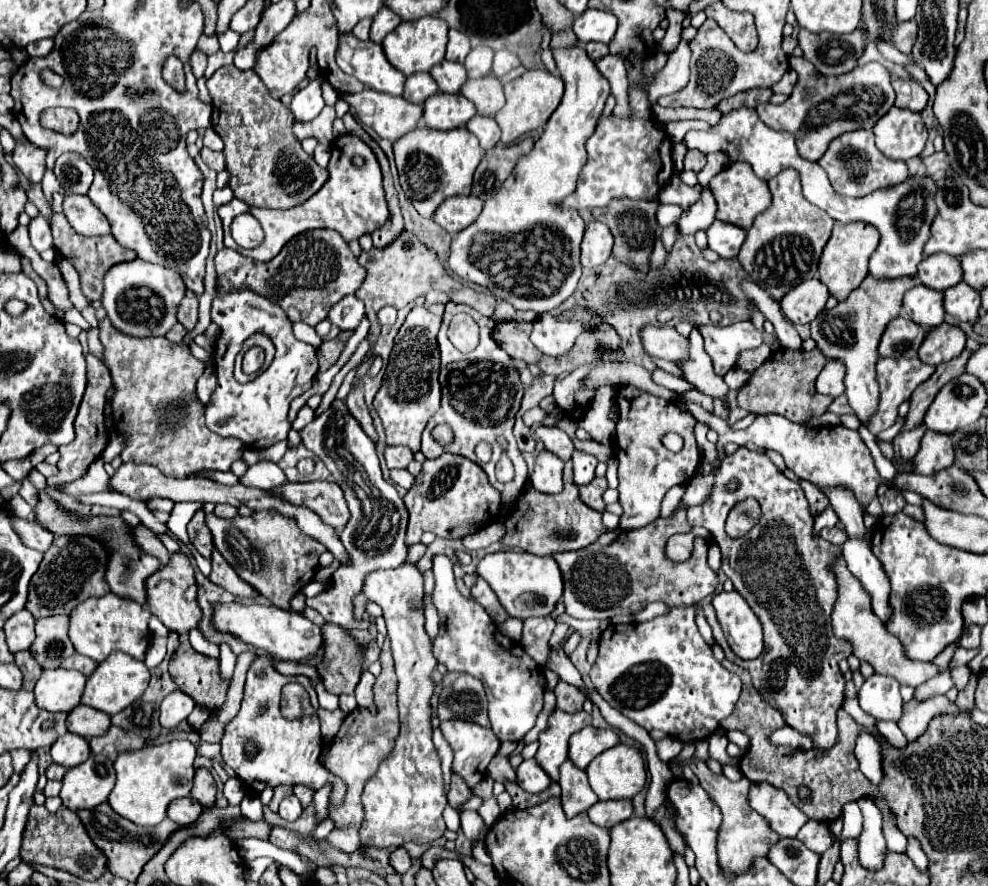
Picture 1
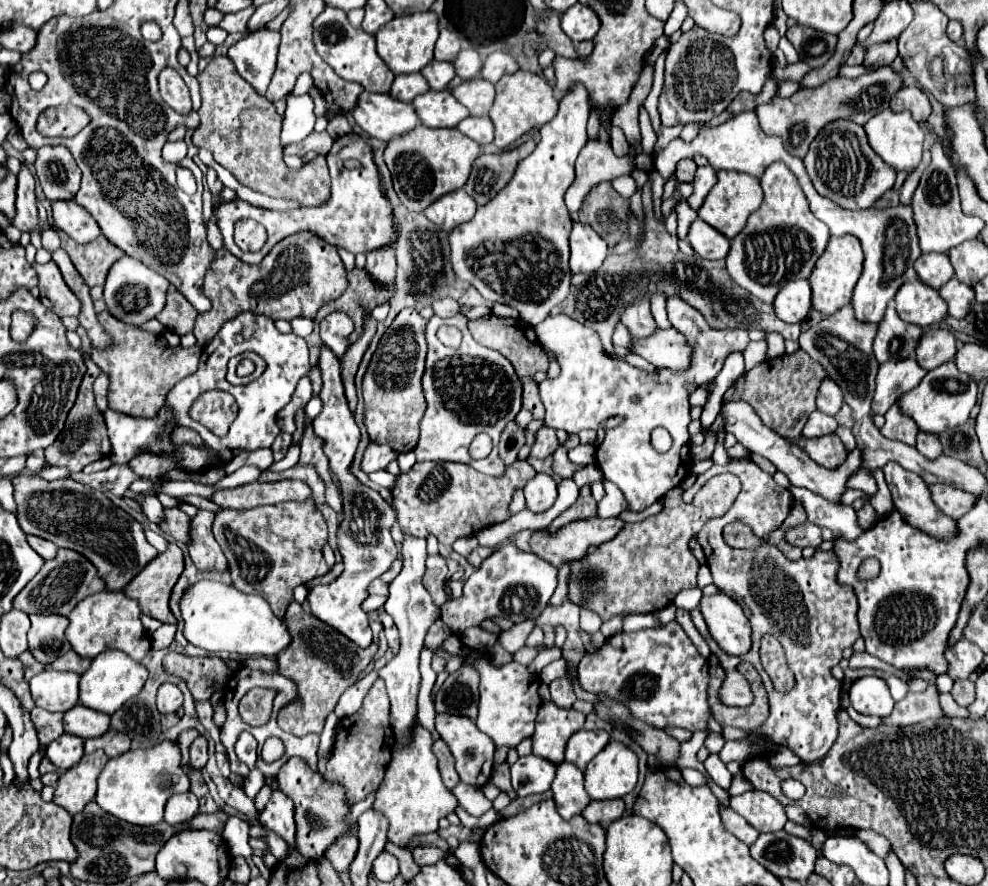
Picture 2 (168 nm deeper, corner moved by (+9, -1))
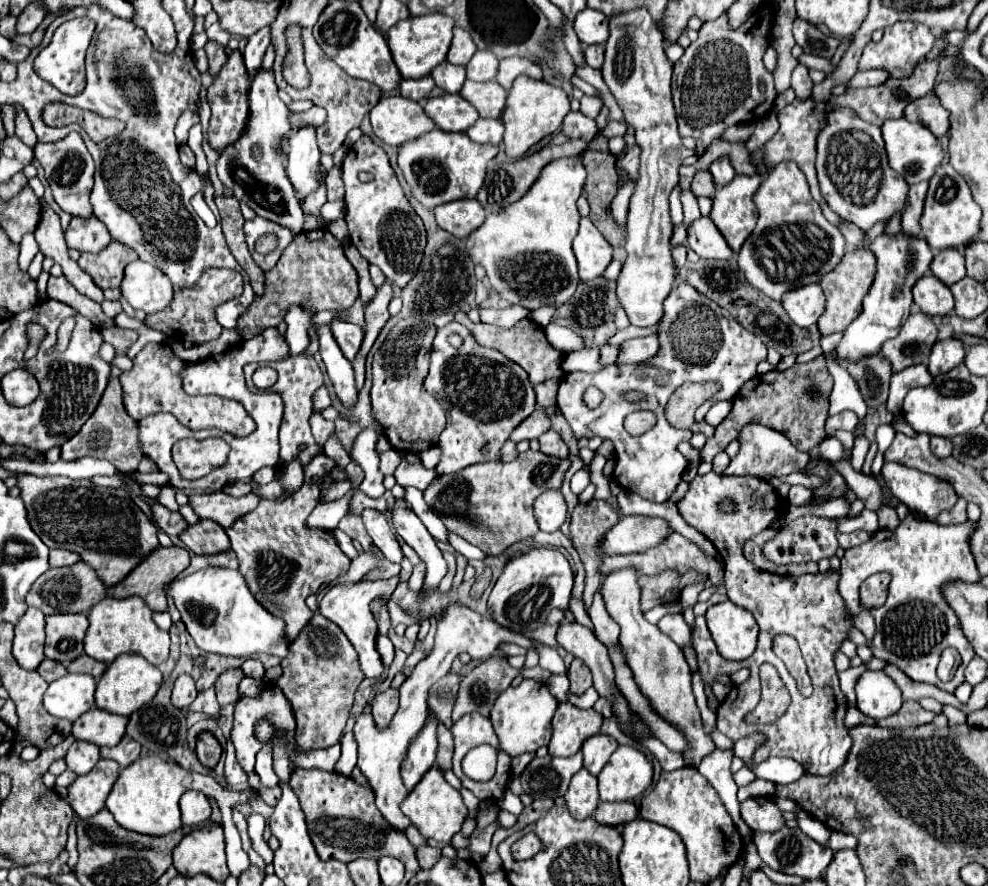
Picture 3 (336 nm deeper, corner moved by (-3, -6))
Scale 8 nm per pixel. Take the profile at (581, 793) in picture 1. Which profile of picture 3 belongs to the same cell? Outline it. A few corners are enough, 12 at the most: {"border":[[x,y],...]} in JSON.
{"border":[[581,768],[565,792],[575,820],[599,806],[597,778]]}

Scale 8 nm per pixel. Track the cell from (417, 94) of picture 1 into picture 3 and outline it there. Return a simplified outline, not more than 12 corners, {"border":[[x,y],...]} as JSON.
{"border":[[431,76],[401,80],[401,96],[429,98],[435,82]]}

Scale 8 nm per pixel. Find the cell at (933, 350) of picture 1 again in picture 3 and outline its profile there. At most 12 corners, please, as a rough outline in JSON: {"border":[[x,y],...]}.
{"border":[[939,340],[929,356],[929,372],[945,374],[965,358],[963,342]]}

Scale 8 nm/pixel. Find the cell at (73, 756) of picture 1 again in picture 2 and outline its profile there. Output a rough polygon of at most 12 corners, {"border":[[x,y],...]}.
{"border":[[63,733],[49,743],[47,757],[67,771],[83,757],[83,739]]}

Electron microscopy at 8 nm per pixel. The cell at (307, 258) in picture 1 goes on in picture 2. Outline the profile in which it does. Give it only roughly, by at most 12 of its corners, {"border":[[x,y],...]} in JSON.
{"border":[[311,231],[285,237],[259,265],[219,249],[205,277],[207,345],[241,311],[313,319],[347,271]]}

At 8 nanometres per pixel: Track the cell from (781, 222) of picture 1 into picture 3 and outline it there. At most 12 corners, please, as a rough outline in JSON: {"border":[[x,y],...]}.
{"border":[[795,162],[757,190],[759,222],[737,254],[781,302],[841,262],[845,238]]}

